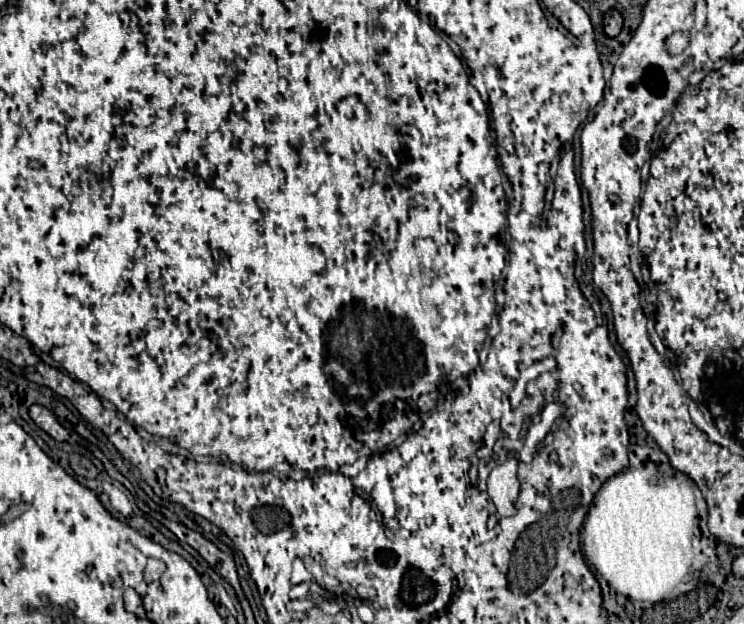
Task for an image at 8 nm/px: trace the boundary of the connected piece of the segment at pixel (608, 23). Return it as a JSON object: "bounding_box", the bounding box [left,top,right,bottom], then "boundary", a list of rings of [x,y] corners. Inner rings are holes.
{"bounding_box":[604,10,622,38],"boundary":[[[608,10],[604,14],[604,32],[606,32],[606,36],[614,38],[614,36],[620,34],[620,30],[622,30],[622,16],[620,16],[620,12],[618,10]]]}

